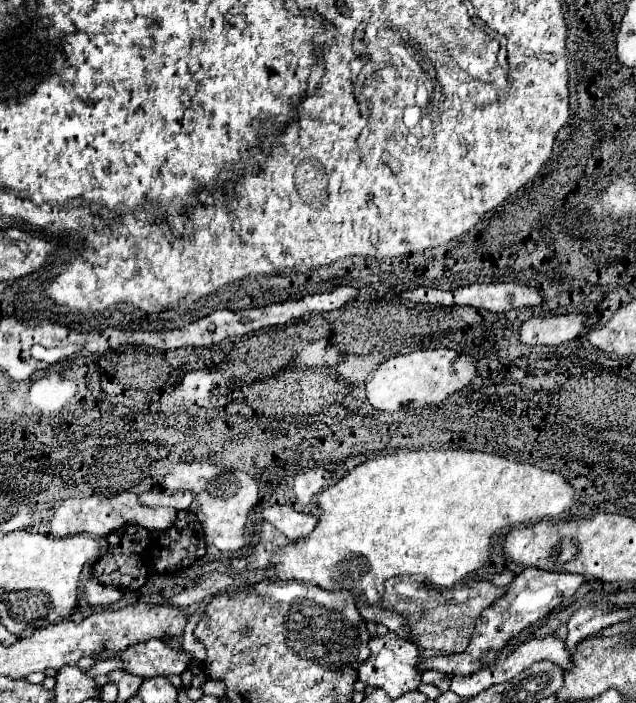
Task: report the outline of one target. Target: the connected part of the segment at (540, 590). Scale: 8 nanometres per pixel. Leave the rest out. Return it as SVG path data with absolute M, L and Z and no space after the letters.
M526 568L512 580L512 584L508 586L508 592L496 604L492 604L490 608L486 608L482 612L482 616L476 622L472 640L464 652L422 660L422 664L420 664L422 670L436 670L436 672L442 672L448 676L472 674L472 672L480 670L482 668L480 656L484 652L504 648L508 644L508 640L518 636L524 628L530 628L536 622L544 620L546 614L560 610L572 598L572 594L580 588L582 582L584 582L584 576L566 574L566 572L550 572L550 570L540 570L540 568Z

